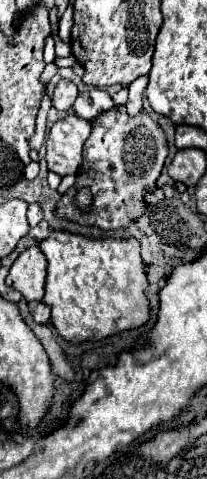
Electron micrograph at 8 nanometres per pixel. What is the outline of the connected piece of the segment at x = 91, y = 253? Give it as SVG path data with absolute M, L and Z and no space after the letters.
M62 230L50 232L46 240L38 244L48 260L48 276L46 276L46 294L44 304L52 310L52 324L58 334L74 344L86 340L102 340L106 336L114 336L124 330L140 328L150 318L150 304L146 298L146 272L140 256L140 244L136 238L130 240L90 240L84 236L68 234Z

